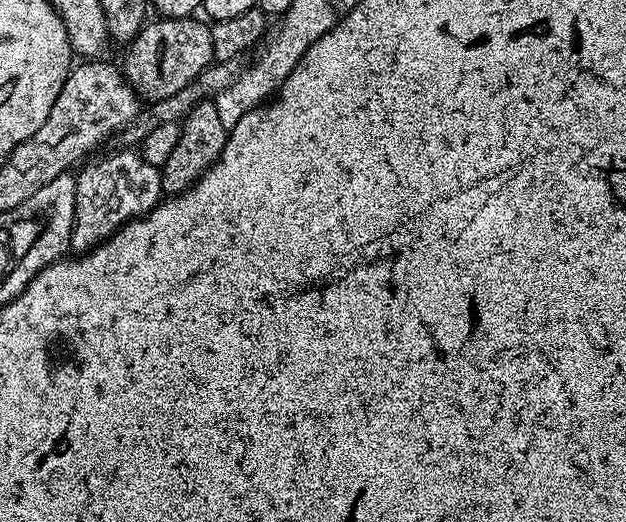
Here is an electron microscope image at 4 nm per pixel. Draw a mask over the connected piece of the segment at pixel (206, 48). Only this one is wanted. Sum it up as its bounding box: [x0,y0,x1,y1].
[120,17,215,103]

